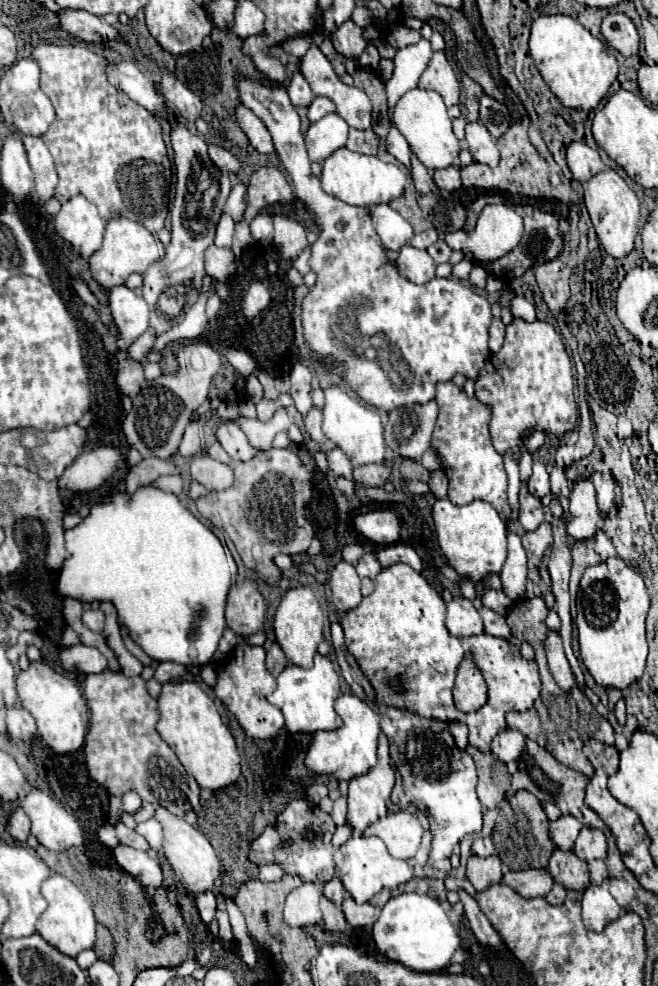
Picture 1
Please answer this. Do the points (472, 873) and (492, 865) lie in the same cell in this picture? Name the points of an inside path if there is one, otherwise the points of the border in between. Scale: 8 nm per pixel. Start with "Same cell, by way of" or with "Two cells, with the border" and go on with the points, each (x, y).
Same cell, by way of (482, 872)

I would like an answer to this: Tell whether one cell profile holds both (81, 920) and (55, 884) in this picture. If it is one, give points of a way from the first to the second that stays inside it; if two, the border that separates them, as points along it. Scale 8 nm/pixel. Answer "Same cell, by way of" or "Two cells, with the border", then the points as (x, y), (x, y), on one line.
Same cell, by way of (73, 902)

